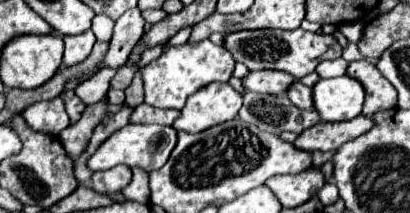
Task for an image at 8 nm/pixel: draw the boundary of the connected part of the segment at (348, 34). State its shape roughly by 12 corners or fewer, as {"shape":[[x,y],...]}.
{"shape":[[362,21],[340,25],[348,41],[358,43]]}

